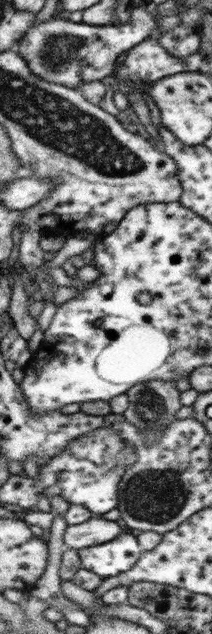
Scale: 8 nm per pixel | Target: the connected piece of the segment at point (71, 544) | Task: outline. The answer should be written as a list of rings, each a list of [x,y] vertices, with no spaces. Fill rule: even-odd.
[[[93,516],[90,521],[82,524],[67,525],[64,530],[64,544],[70,549],[80,550],[81,548],[102,544],[120,536],[122,528],[116,521],[105,520],[101,516]]]

